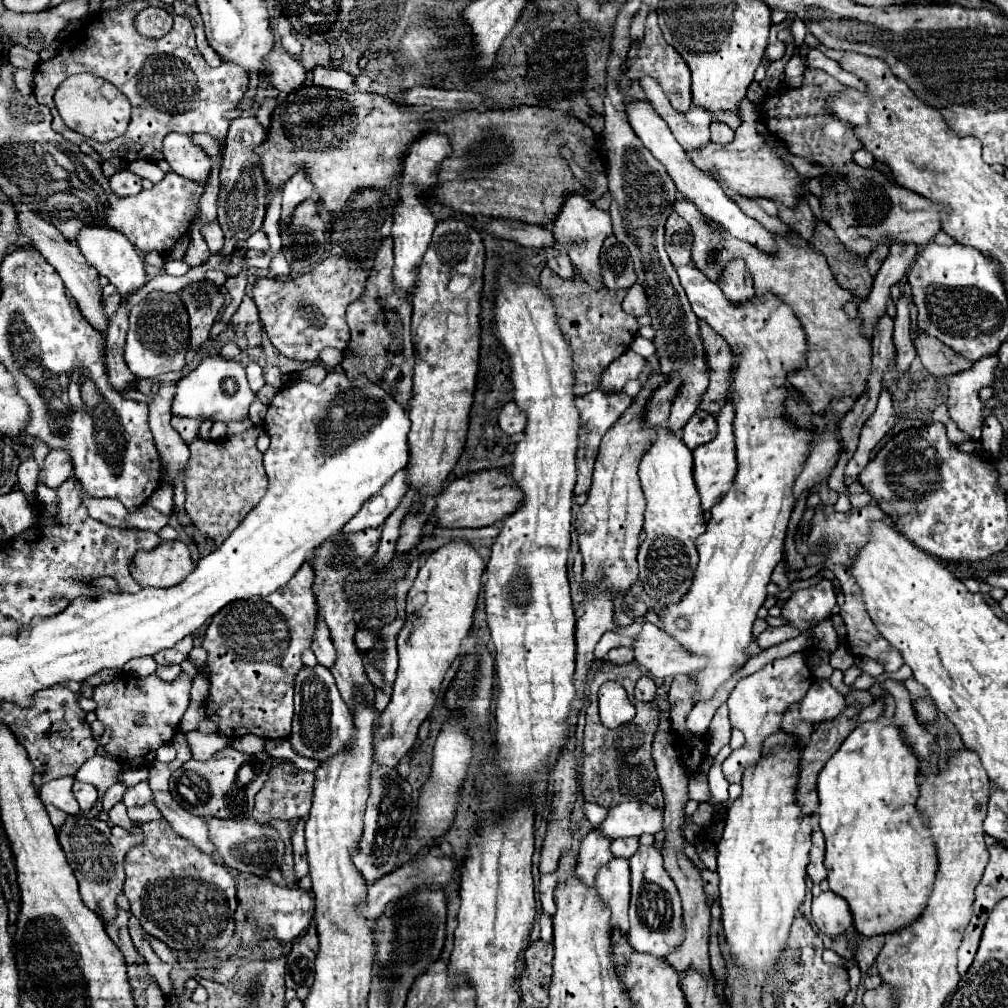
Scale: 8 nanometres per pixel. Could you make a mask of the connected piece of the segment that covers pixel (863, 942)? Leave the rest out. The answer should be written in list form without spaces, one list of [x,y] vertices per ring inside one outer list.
[[[853,933],[851,939],[853,939],[853,943],[857,943],[857,947],[855,947],[855,959],[859,963],[859,969],[865,973],[865,971],[871,969],[879,949],[885,943],[885,937],[881,935],[881,937],[869,937],[869,939],[865,939],[859,933]]]

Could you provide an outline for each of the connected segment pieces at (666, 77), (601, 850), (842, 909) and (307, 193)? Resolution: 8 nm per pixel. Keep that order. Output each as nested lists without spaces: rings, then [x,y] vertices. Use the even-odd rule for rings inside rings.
[[[649,13],[643,41],[629,51],[629,61],[627,61],[625,75],[631,81],[631,89],[629,89],[629,95],[627,95],[629,99],[647,101],[647,97],[645,97],[641,85],[639,85],[639,79],[645,77],[645,75],[649,75],[649,77],[657,79],[657,83],[663,87],[663,91],[665,91],[667,99],[671,101],[673,109],[685,113],[689,109],[689,105],[691,105],[691,73],[689,73],[689,67],[681,59],[681,55],[669,43],[665,43],[665,39],[661,35],[661,29],[657,25],[657,13]]]
[[[591,829],[589,835],[579,845],[579,865],[577,875],[585,881],[585,885],[593,887],[599,867],[603,867],[607,861],[613,859],[613,853],[609,849],[611,837],[603,835],[599,829]]]
[[[833,891],[821,893],[813,899],[813,923],[823,935],[837,939],[853,925],[847,901],[843,901]]]
[[[299,169],[283,187],[283,209],[281,209],[281,227],[285,227],[285,223],[289,223],[293,209],[303,203],[305,199],[309,199],[313,195],[313,183],[309,181],[309,175]]]

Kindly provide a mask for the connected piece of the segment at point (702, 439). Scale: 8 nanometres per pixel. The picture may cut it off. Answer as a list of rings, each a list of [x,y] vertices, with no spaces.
[[[695,411],[695,415],[689,419],[689,423],[683,427],[683,443],[693,451],[699,445],[709,443],[717,435],[717,423],[715,417],[705,411]]]

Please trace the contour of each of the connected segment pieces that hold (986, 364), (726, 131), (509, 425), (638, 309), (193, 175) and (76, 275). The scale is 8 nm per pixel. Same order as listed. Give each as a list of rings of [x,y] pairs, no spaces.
[[[997,357],[981,359],[973,363],[971,371],[961,371],[961,375],[945,379],[949,417],[969,439],[975,441],[981,437],[983,427],[983,401],[979,399],[979,389],[993,383],[997,363]]]
[[[717,121],[717,123],[711,125],[711,141],[713,141],[713,143],[727,145],[729,141],[733,141],[733,137],[735,137],[733,129],[727,127],[725,123],[719,123],[719,121]]]
[[[507,403],[499,415],[499,425],[507,435],[519,435],[525,429],[527,423],[527,415],[515,405],[515,403]]]
[[[635,283],[629,289],[629,293],[627,293],[625,301],[623,301],[623,311],[629,313],[629,315],[633,315],[633,317],[641,317],[641,315],[647,313],[647,309],[649,309],[649,303],[647,303],[645,289],[639,283]]]
[[[169,133],[163,141],[163,153],[165,161],[169,161],[171,169],[181,177],[197,183],[207,181],[213,165],[211,157],[205,155],[205,151],[197,143],[193,143],[189,135]]]
[[[19,207],[19,209],[17,209],[17,221],[19,221],[21,231],[31,239],[33,247],[57,269],[57,273],[61,275],[65,287],[67,287],[67,289],[71,291],[71,295],[75,297],[75,301],[77,301],[83,317],[85,317],[97,331],[105,333],[107,327],[109,327],[109,319],[107,319],[107,315],[103,313],[103,297],[101,297],[101,289],[103,289],[103,287],[99,285],[99,273],[95,271],[95,267],[91,267],[91,265],[85,261],[85,257],[81,255],[81,251],[77,251],[75,243],[69,243],[69,241],[61,235],[61,231],[57,231],[51,223],[43,221],[39,215],[35,215],[29,207]]]

